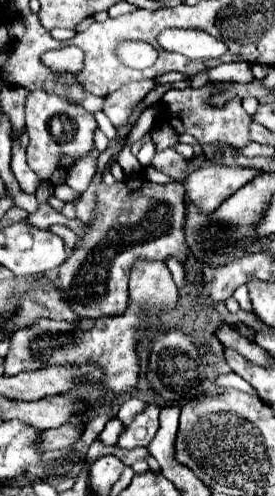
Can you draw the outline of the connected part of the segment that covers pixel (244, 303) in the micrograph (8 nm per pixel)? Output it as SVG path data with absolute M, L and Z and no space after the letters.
M247 285L239 287L239 289L233 293L233 297L235 297L235 301L241 305L243 311L253 311L253 309L251 309L251 299L249 299L249 293L247 293Z

